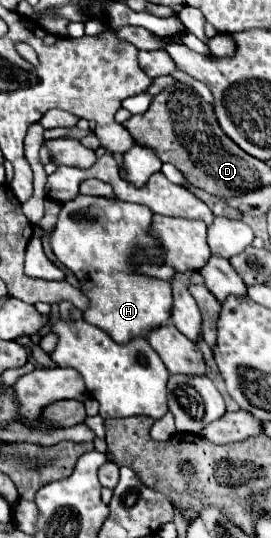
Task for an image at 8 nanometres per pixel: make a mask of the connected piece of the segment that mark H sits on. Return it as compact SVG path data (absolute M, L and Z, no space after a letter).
M80 194L74 202L62 204L56 228L50 236L56 258L74 272L80 282L80 290L90 300L84 320L102 328L114 342L120 344L170 320L170 282L138 272L136 254L144 254L150 264L164 264L160 258L162 248L150 236L150 226L152 212L146 206L128 204L122 200L106 202L106 198L90 198Z

